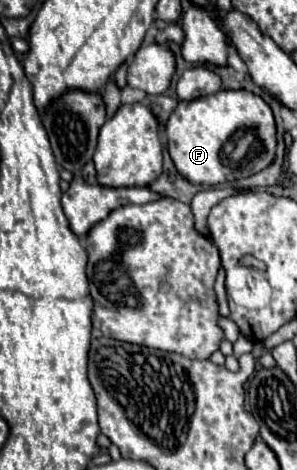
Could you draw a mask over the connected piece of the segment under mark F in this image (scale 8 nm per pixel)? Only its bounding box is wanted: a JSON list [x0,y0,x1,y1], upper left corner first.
[167,66,277,186]

